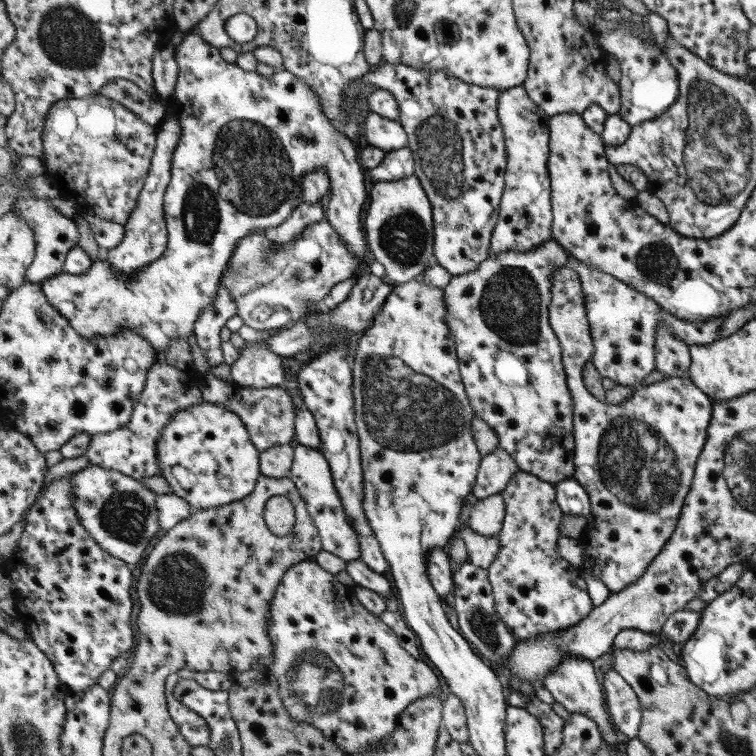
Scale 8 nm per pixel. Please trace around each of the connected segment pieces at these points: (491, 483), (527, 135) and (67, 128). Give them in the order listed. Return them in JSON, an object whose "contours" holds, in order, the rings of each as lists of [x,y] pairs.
{"contours":[[[[499,446],[483,457],[473,494],[478,498],[502,494],[517,472],[521,472],[517,461]]],[[[523,86],[502,91],[498,105],[508,165],[500,219],[491,240],[490,256],[507,251],[532,251],[554,237],[552,176],[548,169],[551,155],[549,119]]],[[[101,94],[60,101],[52,106],[45,121],[45,175],[61,190],[61,198],[73,200],[83,212],[127,225],[135,208],[141,204],[141,191],[152,167],[158,131],[124,104]]]]}

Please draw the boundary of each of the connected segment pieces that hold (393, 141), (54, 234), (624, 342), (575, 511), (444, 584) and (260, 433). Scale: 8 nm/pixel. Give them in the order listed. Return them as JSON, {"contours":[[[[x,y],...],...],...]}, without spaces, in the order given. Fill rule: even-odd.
{"contours":[[[[376,112],[368,113],[363,128],[366,145],[394,151],[409,144],[408,132],[400,121],[385,118]]],[[[18,198],[13,212],[17,213],[21,219],[25,219],[27,224],[31,224],[37,237],[36,258],[28,270],[27,282],[41,283],[47,278],[66,273],[67,255],[71,252],[71,248],[75,248],[80,242],[80,231],[75,219],[69,214],[58,212],[57,208],[51,206],[47,199]]],[[[569,255],[569,267],[579,272],[584,286],[588,319],[595,344],[594,363],[597,370],[616,384],[625,386],[641,386],[649,375],[658,379],[656,370],[657,326],[666,324],[669,331],[687,346],[694,344],[711,344],[717,339],[719,326],[726,319],[723,315],[706,321],[684,321],[662,309],[651,297],[639,292],[636,288],[625,284],[622,280],[597,270]]],[[[574,477],[556,484],[557,500],[564,514],[589,517],[592,511],[590,494]]],[[[433,549],[428,554],[428,573],[443,600],[451,601],[455,590],[454,572],[451,570],[450,556],[445,550]]],[[[206,371],[202,376],[202,395],[213,404],[225,405],[225,408],[239,413],[244,420],[253,442],[263,452],[273,445],[286,445],[295,440],[295,404],[289,392],[281,387],[249,388],[241,387],[234,381],[223,380],[213,372]]]]}

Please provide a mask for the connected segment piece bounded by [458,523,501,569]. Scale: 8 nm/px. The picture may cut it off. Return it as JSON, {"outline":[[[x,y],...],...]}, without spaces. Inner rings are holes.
{"outline":[[[460,523],[459,529],[458,533],[464,539],[469,552],[469,562],[489,569],[501,550],[498,536],[483,536],[465,523]]]}

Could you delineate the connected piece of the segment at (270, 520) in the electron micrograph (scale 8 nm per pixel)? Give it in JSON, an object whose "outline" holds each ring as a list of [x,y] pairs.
{"outline":[[[287,498],[269,499],[264,517],[271,532],[278,537],[286,537],[296,527],[296,508]]]}

